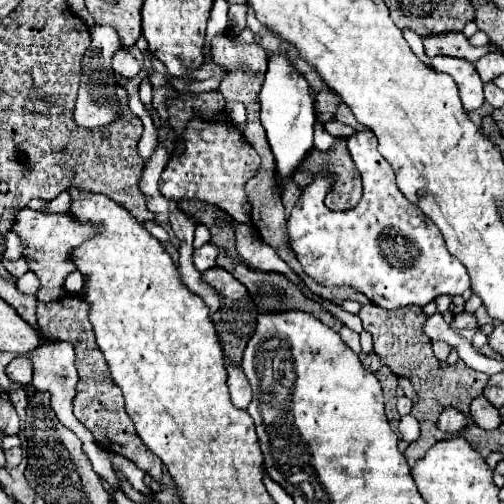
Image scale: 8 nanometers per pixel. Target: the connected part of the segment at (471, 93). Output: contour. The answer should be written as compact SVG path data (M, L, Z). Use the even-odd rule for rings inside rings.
M435 56L435 58L431 58L431 68L435 68L437 72L449 74L455 80L459 94L461 94L463 108L467 112L477 110L485 102L483 80L481 80L479 72L475 70L475 66L469 64L467 60L453 58L453 56Z

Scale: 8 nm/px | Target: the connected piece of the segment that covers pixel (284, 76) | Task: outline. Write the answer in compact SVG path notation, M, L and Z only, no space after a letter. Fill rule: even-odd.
M273 54L269 58L269 68L261 88L261 124L267 132L269 146L275 156L275 180L279 190L285 190L287 182L293 178L295 170L307 158L313 146L313 128L317 122L313 94L307 80L291 66L287 56Z

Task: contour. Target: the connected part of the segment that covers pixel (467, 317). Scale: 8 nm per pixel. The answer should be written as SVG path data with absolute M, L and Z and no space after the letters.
M461 312L453 318L451 326L455 330L461 330L461 328L477 328L477 320L475 320L475 314L467 314L467 312Z

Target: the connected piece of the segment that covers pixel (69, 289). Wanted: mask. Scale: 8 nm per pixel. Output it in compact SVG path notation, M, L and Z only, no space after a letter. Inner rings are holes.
M81 272L69 274L65 280L65 292L77 296L77 294L81 294L81 290L83 290L83 274Z

